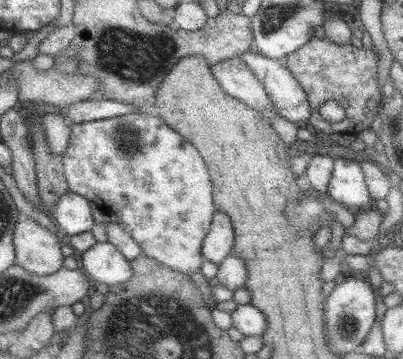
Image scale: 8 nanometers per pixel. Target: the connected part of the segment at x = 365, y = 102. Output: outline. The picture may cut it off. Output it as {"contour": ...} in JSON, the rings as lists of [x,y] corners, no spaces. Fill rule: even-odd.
{"contour":[[[312,35],[308,42],[287,54],[283,61],[307,94],[310,109],[308,122],[316,131],[354,137],[362,130],[370,128],[385,98],[382,93],[383,76],[378,72],[379,57],[375,49],[358,48],[351,43],[339,45],[328,37],[318,38]],[[327,100],[335,100],[343,106],[347,117],[340,122],[324,120],[320,116],[319,108]]]}

